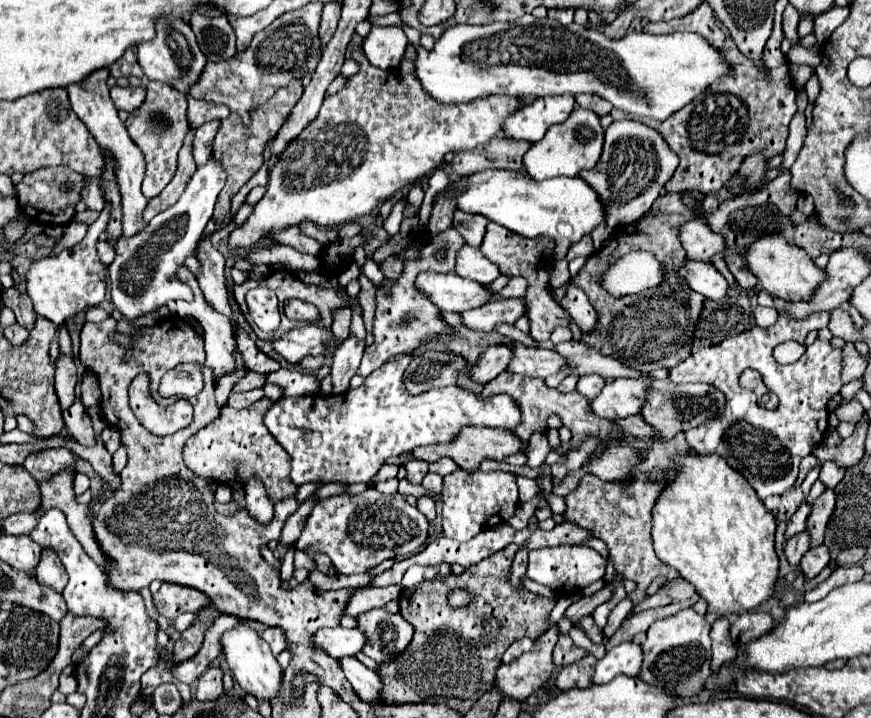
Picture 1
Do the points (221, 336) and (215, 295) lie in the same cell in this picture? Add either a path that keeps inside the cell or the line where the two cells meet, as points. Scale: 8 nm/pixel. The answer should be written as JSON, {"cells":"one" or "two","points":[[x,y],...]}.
{"cells":"two","points":[[196,275],[205,300],[207,300],[214,311],[218,312],[218,315],[223,315],[226,319],[230,320],[233,334]]}

